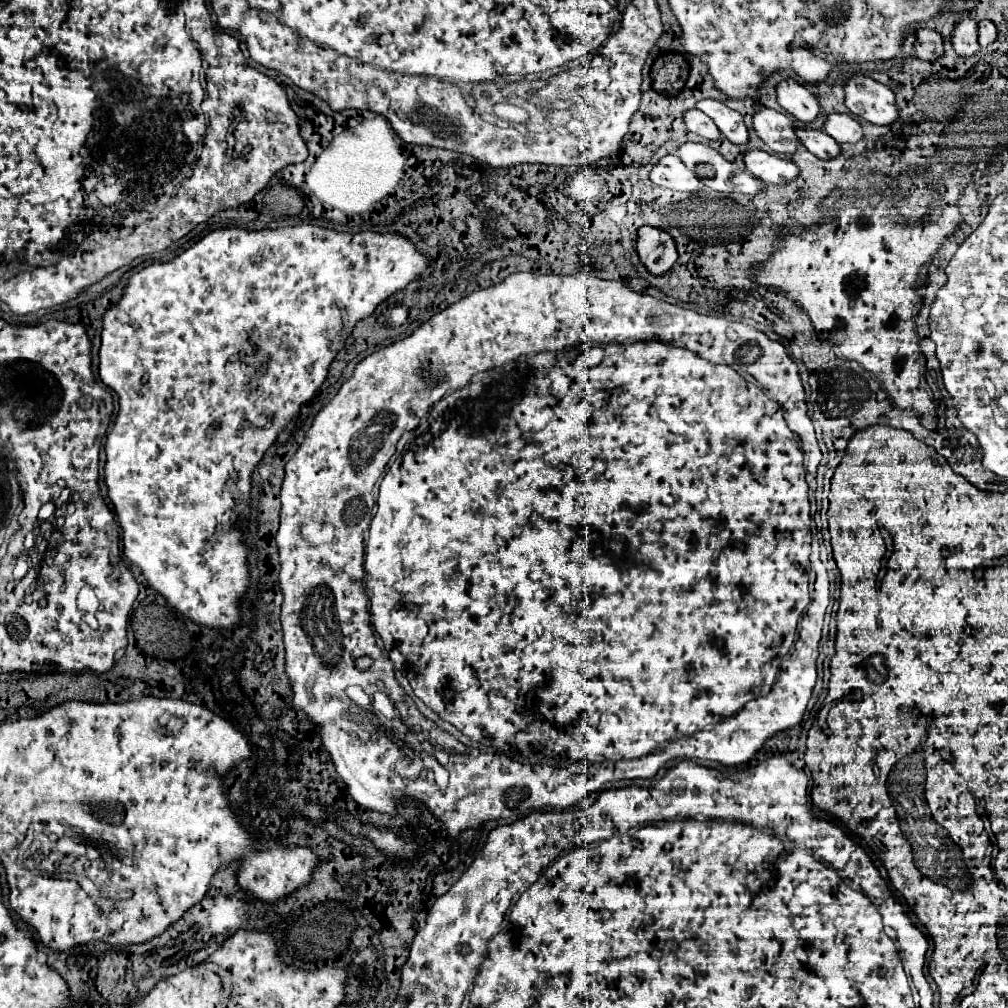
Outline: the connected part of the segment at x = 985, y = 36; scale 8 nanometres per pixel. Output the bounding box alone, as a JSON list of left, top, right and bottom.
[979,20,997,46]

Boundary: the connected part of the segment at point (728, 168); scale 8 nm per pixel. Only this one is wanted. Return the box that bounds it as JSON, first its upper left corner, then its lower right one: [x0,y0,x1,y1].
[677,142,765,196]

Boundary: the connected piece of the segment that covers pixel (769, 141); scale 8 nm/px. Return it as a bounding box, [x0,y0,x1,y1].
[753,108,799,156]

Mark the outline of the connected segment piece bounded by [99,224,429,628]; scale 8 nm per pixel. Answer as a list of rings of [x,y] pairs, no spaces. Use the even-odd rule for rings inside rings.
[[[313,224],[287,226],[277,230],[259,230],[247,232],[241,228],[215,230],[193,244],[189,250],[179,254],[171,262],[151,264],[131,276],[129,286],[125,288],[123,298],[117,306],[109,308],[103,318],[103,334],[101,334],[101,350],[99,350],[99,378],[106,387],[117,392],[119,396],[119,414],[113,424],[111,434],[105,442],[105,484],[109,498],[115,506],[119,524],[123,528],[123,552],[125,558],[137,564],[147,578],[149,586],[167,598],[167,602],[177,608],[181,614],[189,616],[193,622],[207,628],[233,628],[239,624],[239,598],[245,594],[249,586],[247,572],[247,548],[239,534],[239,524],[243,516],[249,514],[249,494],[251,494],[251,474],[263,458],[265,450],[275,442],[277,434],[293,420],[299,412],[301,404],[309,402],[319,386],[325,382],[329,364],[335,358],[335,350],[331,348],[333,338],[343,332],[347,336],[351,328],[373,314],[373,310],[387,300],[391,294],[405,288],[411,280],[417,280],[421,272],[427,268],[429,260],[419,254],[413,244],[399,234],[377,234],[377,232],[359,232],[345,234],[329,228],[319,228]],[[251,356],[267,356],[263,370],[257,372],[257,366],[247,364],[245,358]]]

